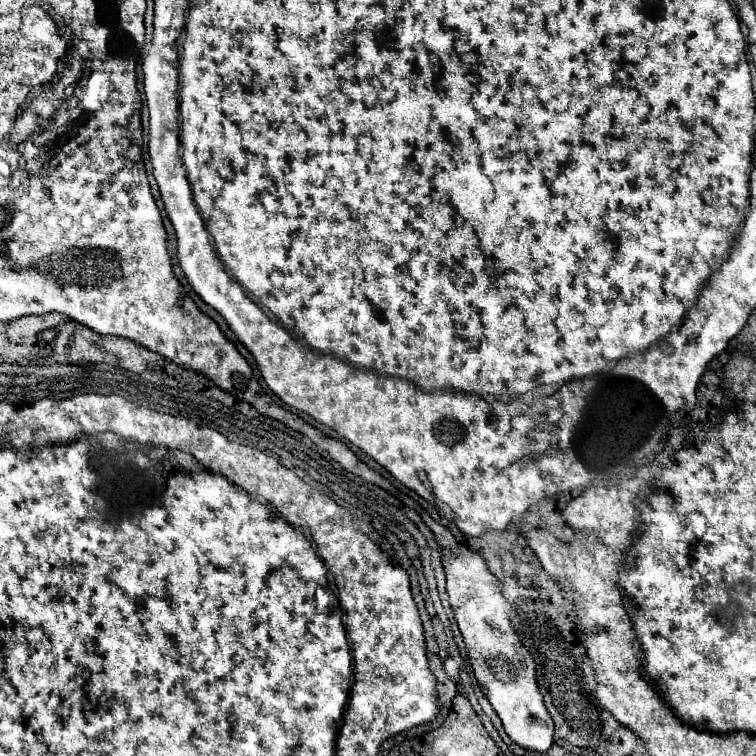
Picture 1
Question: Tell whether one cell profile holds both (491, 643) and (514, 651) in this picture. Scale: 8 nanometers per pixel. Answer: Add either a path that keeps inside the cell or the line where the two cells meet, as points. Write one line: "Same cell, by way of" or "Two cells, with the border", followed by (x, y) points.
Same cell, by way of (503, 645)

